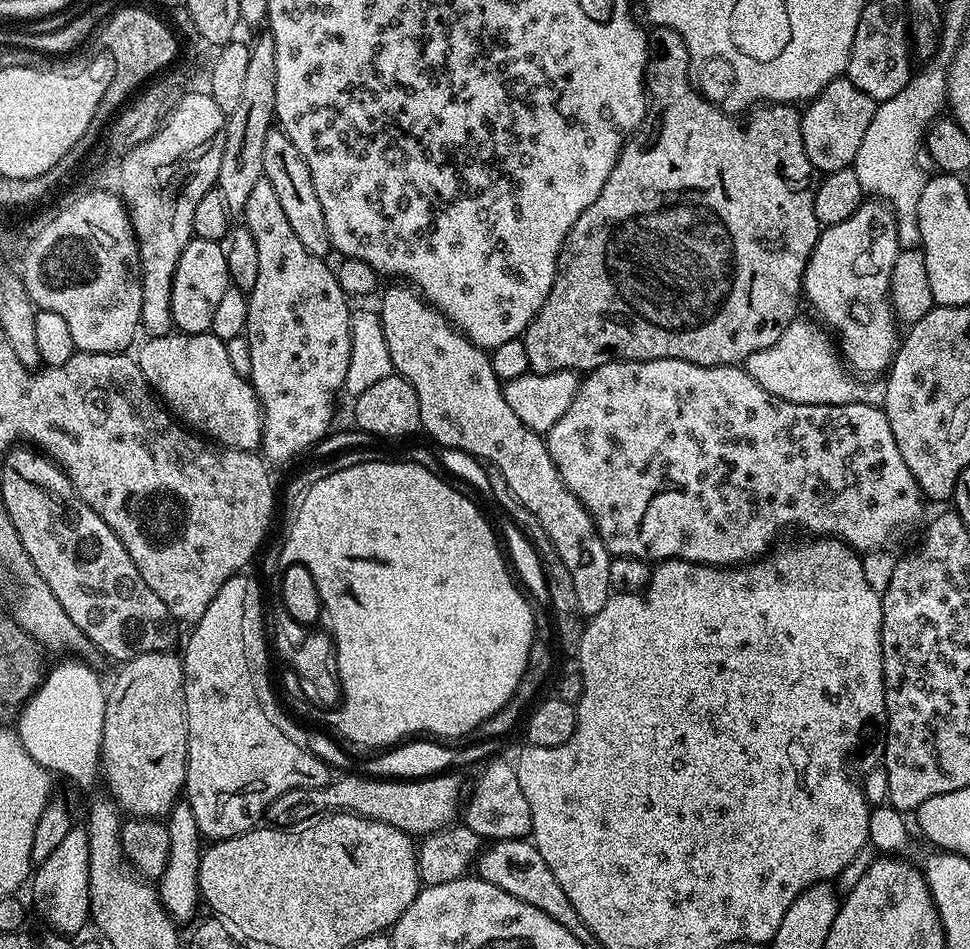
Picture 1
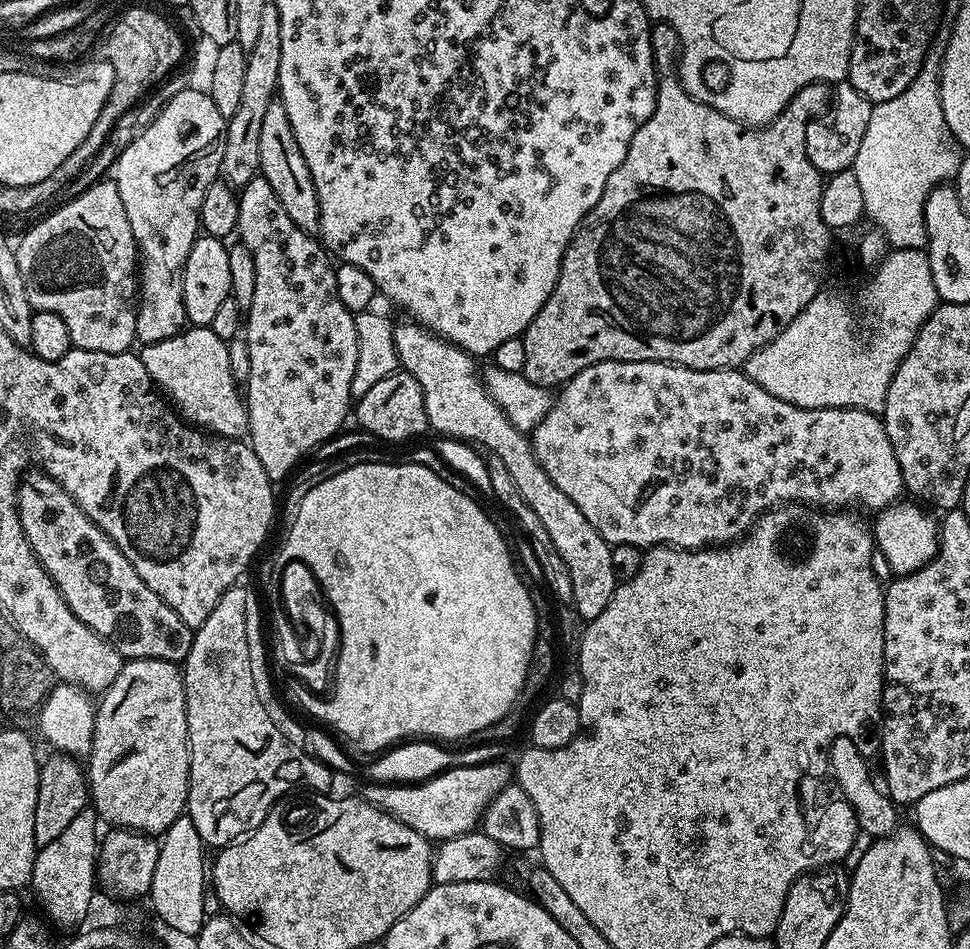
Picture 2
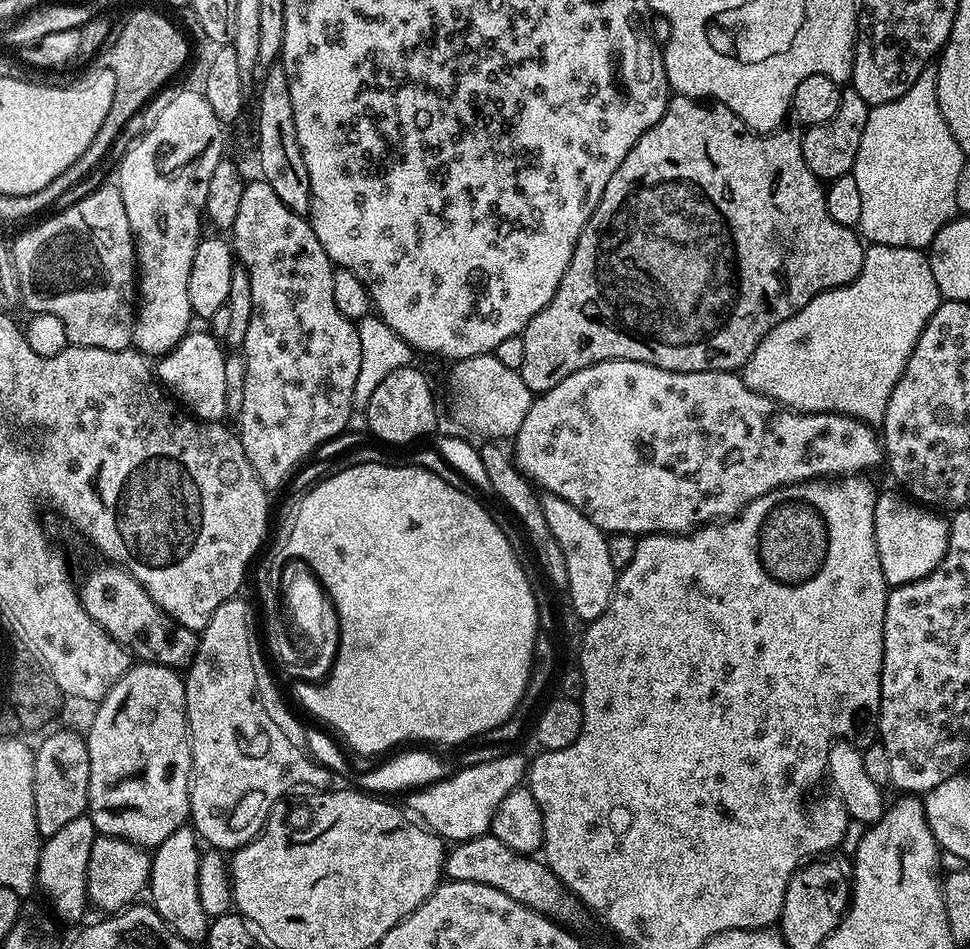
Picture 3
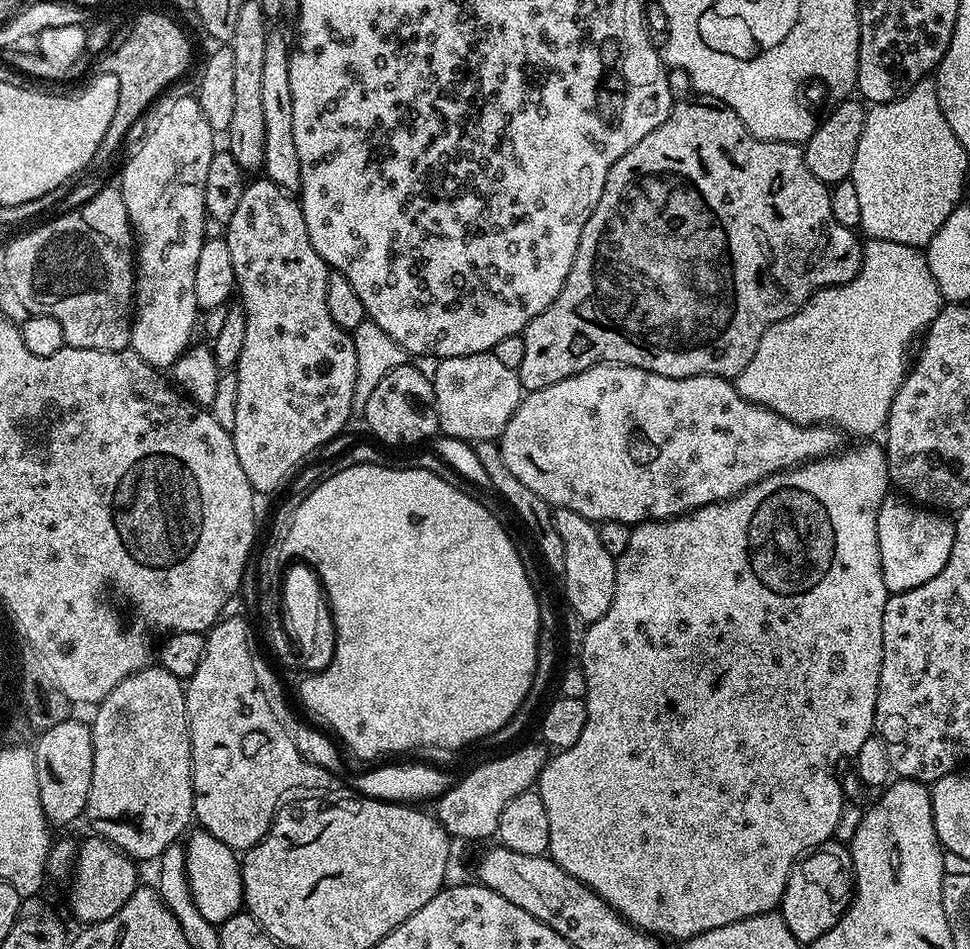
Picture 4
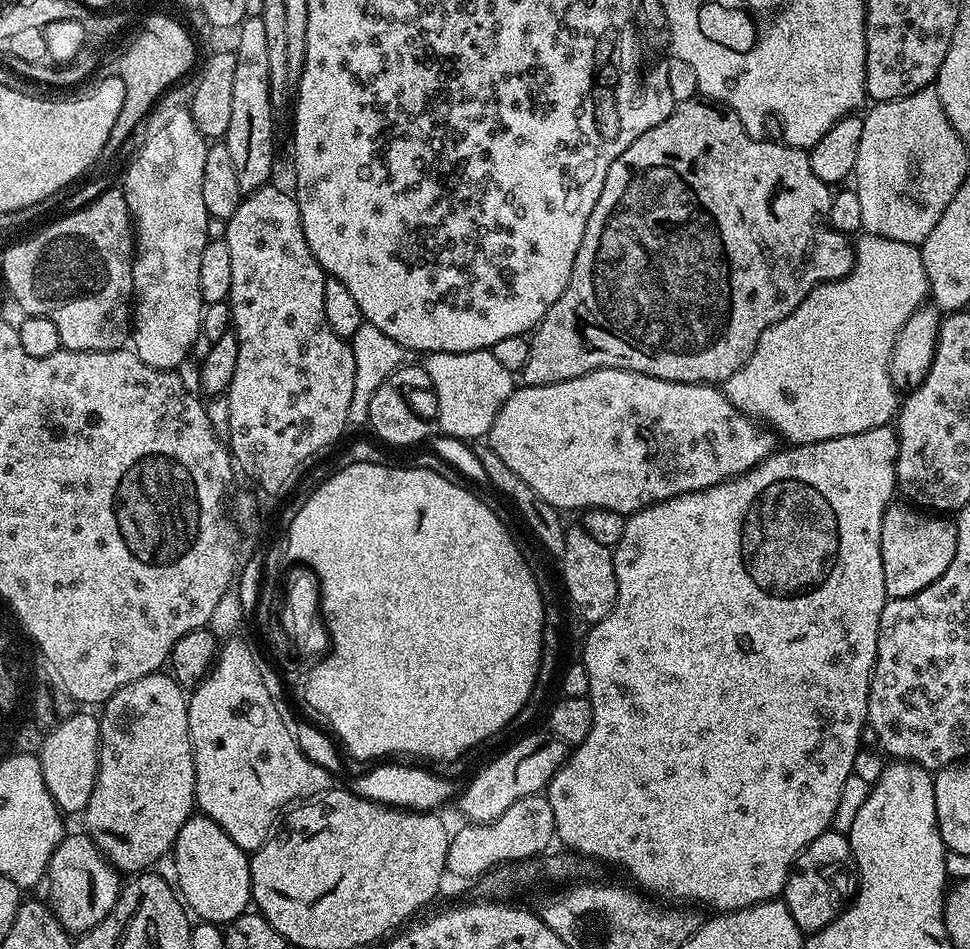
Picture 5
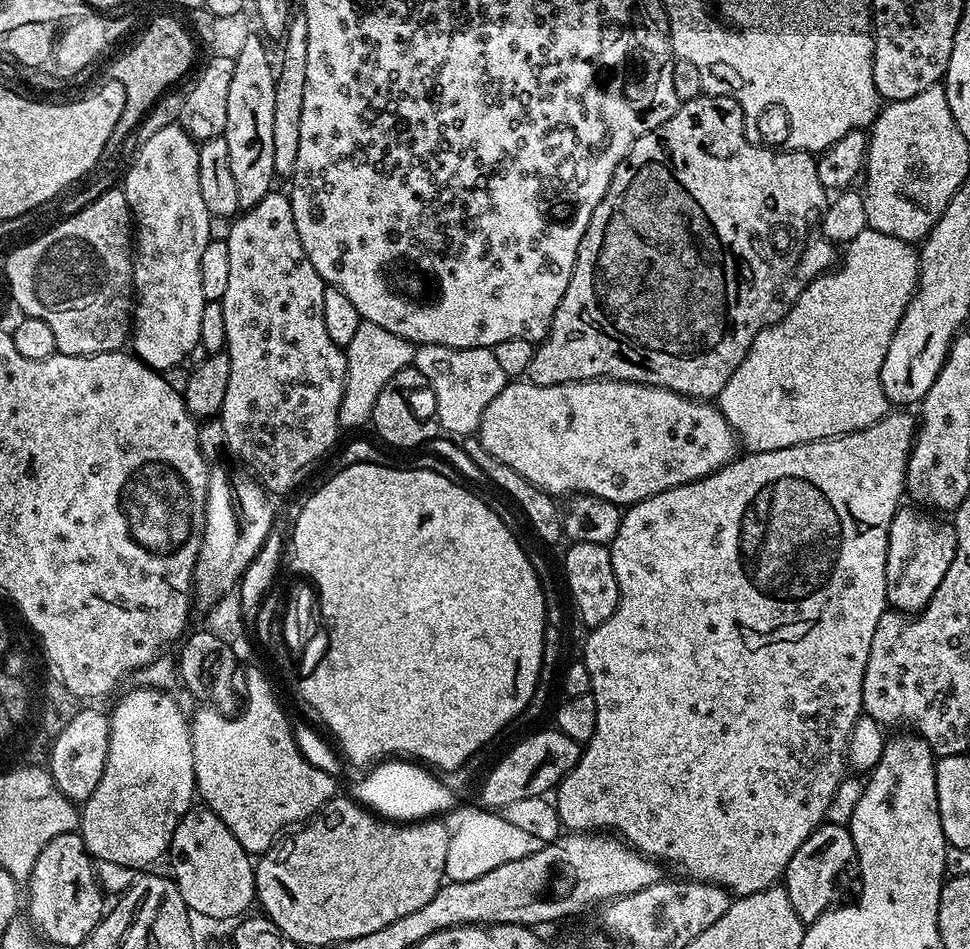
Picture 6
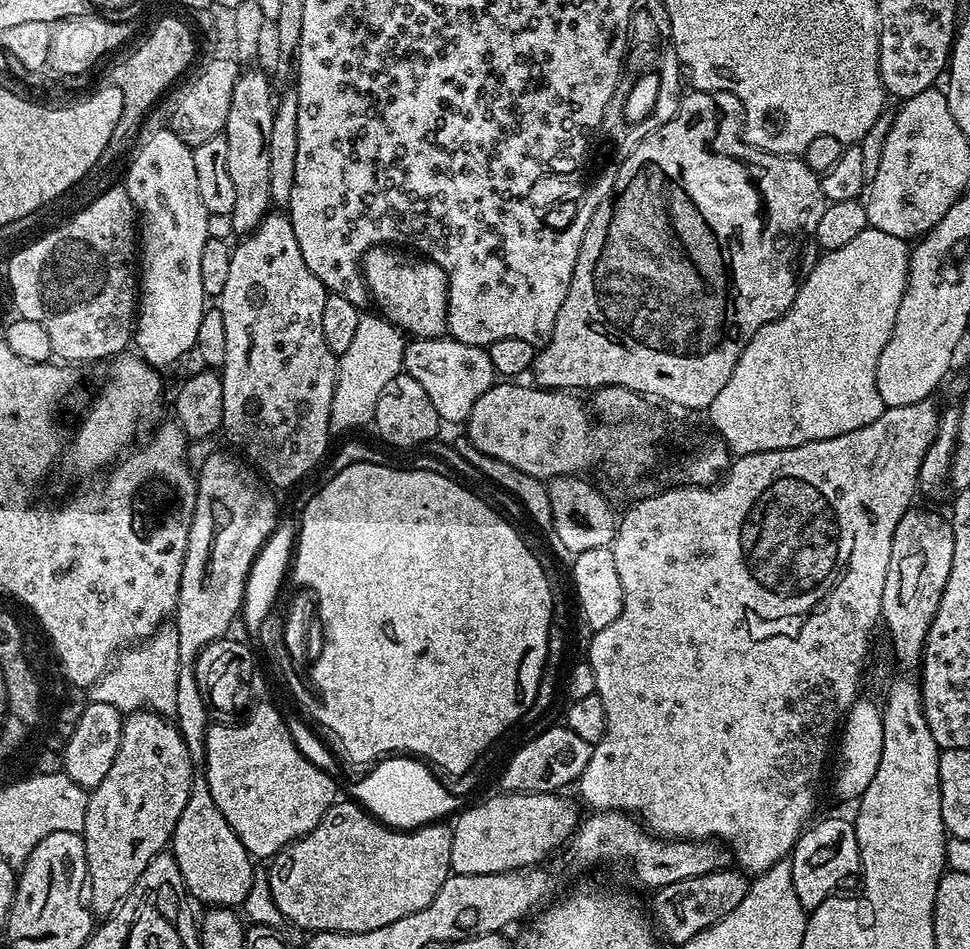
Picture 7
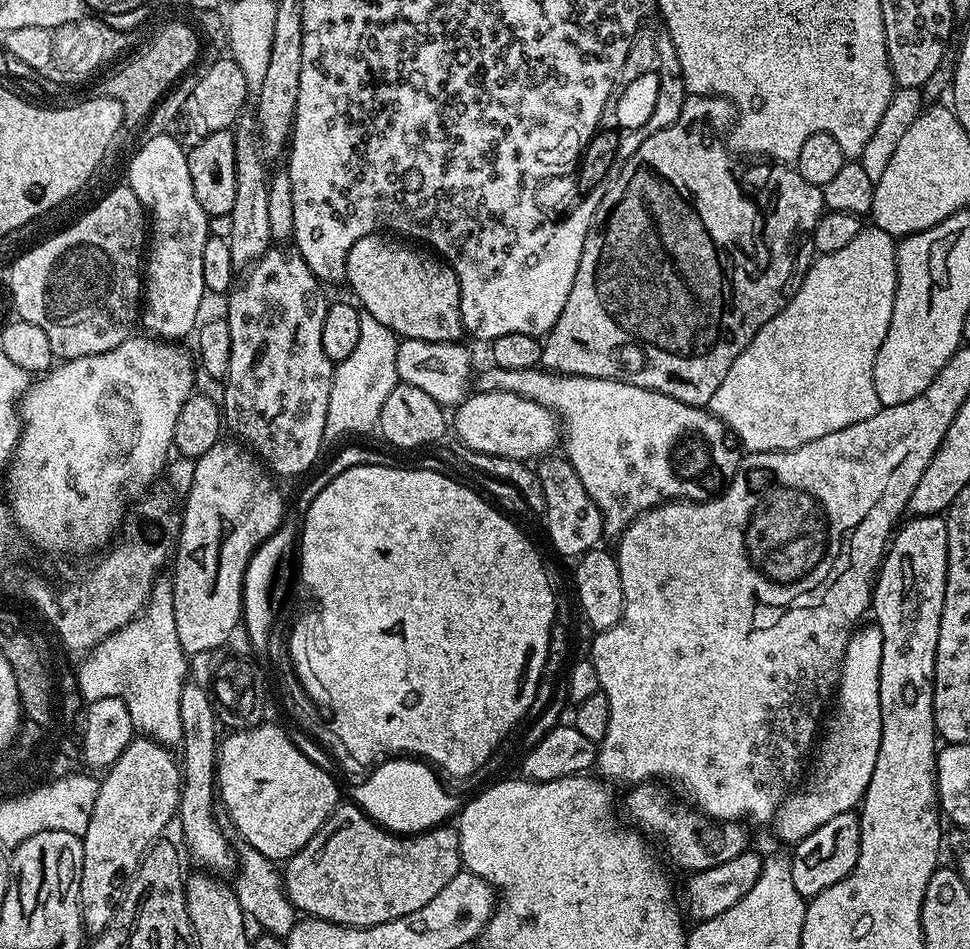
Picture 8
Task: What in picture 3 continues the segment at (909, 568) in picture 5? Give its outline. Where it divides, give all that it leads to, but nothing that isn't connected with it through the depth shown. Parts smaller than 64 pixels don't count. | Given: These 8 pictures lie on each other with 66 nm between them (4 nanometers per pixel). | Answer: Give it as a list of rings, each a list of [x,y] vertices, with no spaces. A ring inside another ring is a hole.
[[[881,491],[874,506],[874,534],[878,558],[889,586],[909,584],[926,578],[926,574],[933,572],[938,562],[942,562],[948,549],[948,520],[940,517],[943,515],[939,511],[896,492]]]

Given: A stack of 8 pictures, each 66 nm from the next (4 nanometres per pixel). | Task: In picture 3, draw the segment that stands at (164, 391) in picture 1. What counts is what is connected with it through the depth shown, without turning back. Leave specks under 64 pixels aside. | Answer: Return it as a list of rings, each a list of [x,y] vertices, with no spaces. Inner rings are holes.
[[[208,330],[196,331],[189,331],[168,353],[155,361],[154,375],[195,419],[220,422],[225,419],[224,411],[228,408],[228,364],[224,361],[225,349],[221,341]]]

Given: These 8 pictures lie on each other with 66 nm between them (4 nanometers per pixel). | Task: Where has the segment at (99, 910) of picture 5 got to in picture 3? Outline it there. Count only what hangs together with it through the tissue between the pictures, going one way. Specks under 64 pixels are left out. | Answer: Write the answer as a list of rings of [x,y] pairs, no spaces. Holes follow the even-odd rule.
[[[97,835],[90,849],[86,886],[91,907],[101,908],[101,913],[115,914],[139,901],[145,895],[151,878],[152,857],[149,849],[140,848],[128,840]]]

